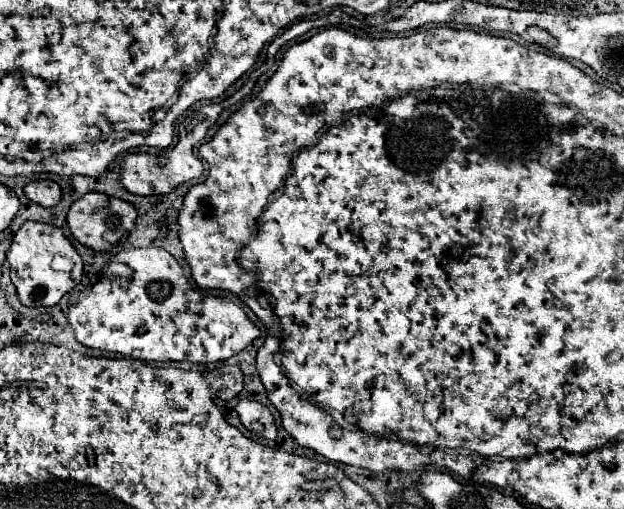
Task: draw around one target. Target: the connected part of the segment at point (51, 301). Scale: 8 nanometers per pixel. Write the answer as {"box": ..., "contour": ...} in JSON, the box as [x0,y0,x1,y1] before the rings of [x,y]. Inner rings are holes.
{"box":[7,221,83,307],"contour":[[[27,221],[13,237],[13,243],[7,251],[7,261],[11,265],[11,279],[17,287],[19,301],[27,307],[51,307],[61,301],[65,293],[69,293],[83,275],[83,261],[71,241],[65,237],[65,233],[59,227]],[[55,255],[63,255],[73,261],[73,269],[69,273],[57,273],[51,269],[51,259]]]}

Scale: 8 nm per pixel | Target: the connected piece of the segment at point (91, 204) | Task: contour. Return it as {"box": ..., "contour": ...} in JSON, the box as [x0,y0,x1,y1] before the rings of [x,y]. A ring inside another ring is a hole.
{"box":[67,193,137,251],"contour":[[[87,193],[87,195],[83,195],[81,199],[77,199],[71,205],[71,209],[67,213],[67,225],[69,225],[71,233],[73,233],[73,237],[81,245],[85,245],[85,247],[89,247],[93,251],[109,251],[109,249],[113,249],[115,243],[105,241],[103,233],[107,229],[119,229],[119,231],[129,233],[129,231],[135,229],[135,219],[137,219],[137,209],[131,203],[127,203],[123,199],[117,199],[117,197],[103,195],[103,193]]]}

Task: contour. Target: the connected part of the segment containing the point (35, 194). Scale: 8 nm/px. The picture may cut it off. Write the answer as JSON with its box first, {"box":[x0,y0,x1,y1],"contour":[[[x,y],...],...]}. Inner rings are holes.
{"box":[25,181,61,207],"contour":[[[31,181],[25,185],[25,195],[41,207],[53,207],[61,201],[61,187],[55,181]]]}

